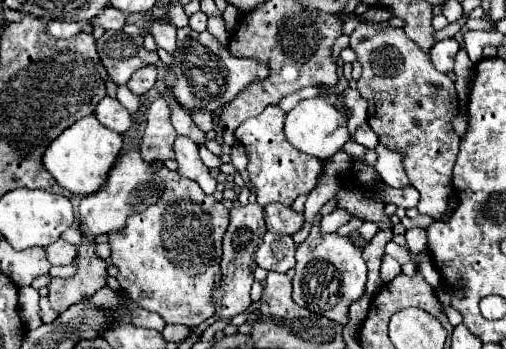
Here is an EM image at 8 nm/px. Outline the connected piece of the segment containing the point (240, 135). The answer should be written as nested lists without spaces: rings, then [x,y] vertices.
[[[271,105],[257,117],[245,119],[235,131],[235,137],[243,143],[249,157],[247,173],[249,181],[257,191],[259,205],[269,205],[269,203],[291,205],[301,193],[309,193],[317,185],[317,179],[321,175],[321,161],[317,157],[305,155],[297,151],[293,145],[289,145],[289,141],[285,141],[283,121],[285,113],[279,107]]]

